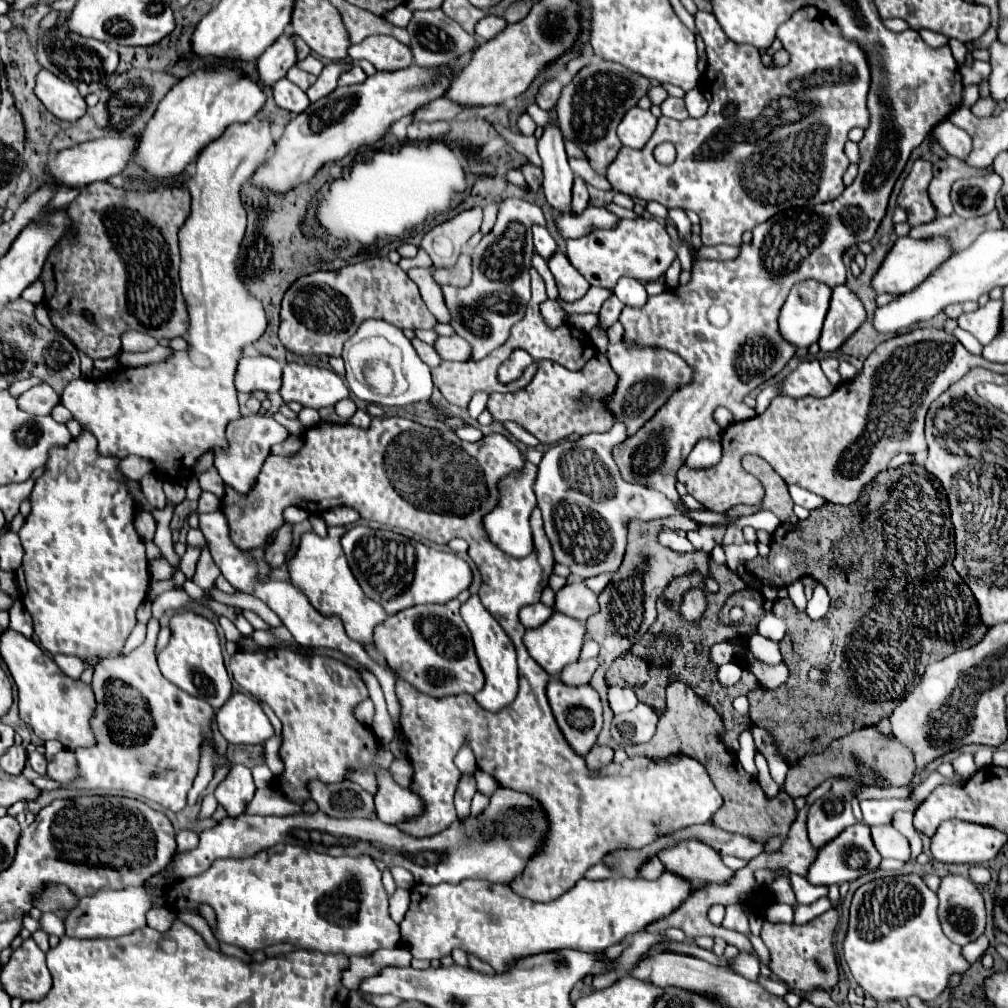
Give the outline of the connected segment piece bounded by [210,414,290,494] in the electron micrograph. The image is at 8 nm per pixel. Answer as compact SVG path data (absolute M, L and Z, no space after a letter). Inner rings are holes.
M262 414L240 416L238 420L228 422L228 428L226 428L228 448L212 448L210 450L214 454L214 466L226 484L230 484L238 492L246 494L246 492L250 492L252 484L256 482L256 476L262 468L264 458L268 456L268 450L276 442L286 440L288 436L290 436L290 432L270 416L262 416Z

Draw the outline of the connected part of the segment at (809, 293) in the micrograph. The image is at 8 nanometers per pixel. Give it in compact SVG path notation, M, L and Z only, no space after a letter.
M816 280L794 284L778 316L778 328L784 340L796 348L808 348L818 342L830 294L832 290Z

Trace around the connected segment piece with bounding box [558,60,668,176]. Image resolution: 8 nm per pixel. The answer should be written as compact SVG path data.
M594 60L592 64L584 66L570 84L562 88L560 100L558 100L558 120L564 138L568 138L572 144L576 144L600 172L600 176L606 176L608 164L618 156L620 140L616 136L616 126L620 124L624 112L628 112L632 106L636 106L640 96L646 96L652 100L652 104L662 104L666 100L666 90L662 86L650 86L650 80L630 72L628 68L622 68L620 64L612 64L606 60Z

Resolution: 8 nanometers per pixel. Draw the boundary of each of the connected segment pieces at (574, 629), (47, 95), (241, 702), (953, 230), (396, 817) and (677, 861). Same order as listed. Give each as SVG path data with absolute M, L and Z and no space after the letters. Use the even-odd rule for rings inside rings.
M554 612L542 626L526 630L524 646L530 656L556 678L568 664L578 660L584 634L586 628L582 622Z
M40 70L36 76L36 96L46 106L48 112L52 112L56 118L74 122L84 116L86 102L80 96L78 88L74 88L68 82L62 82L58 76L54 76L48 70Z
M236 692L218 712L220 734L232 744L264 744L274 736L268 716L248 694Z
M992 210L982 218L970 218L970 220L964 220L956 214L936 216L934 222L912 228L910 236L916 240L928 240L928 236L948 236L948 244L952 244L952 252L956 254L968 248L982 232L996 228L1002 228L1002 224L998 220L998 212Z
M380 768L376 778L378 790L374 801L379 820L395 825L424 812L424 800L416 792L396 784L390 770Z
M680 842L678 846L660 852L660 860L676 876L688 876L696 884L724 883L735 871L722 864L721 857L702 842Z

